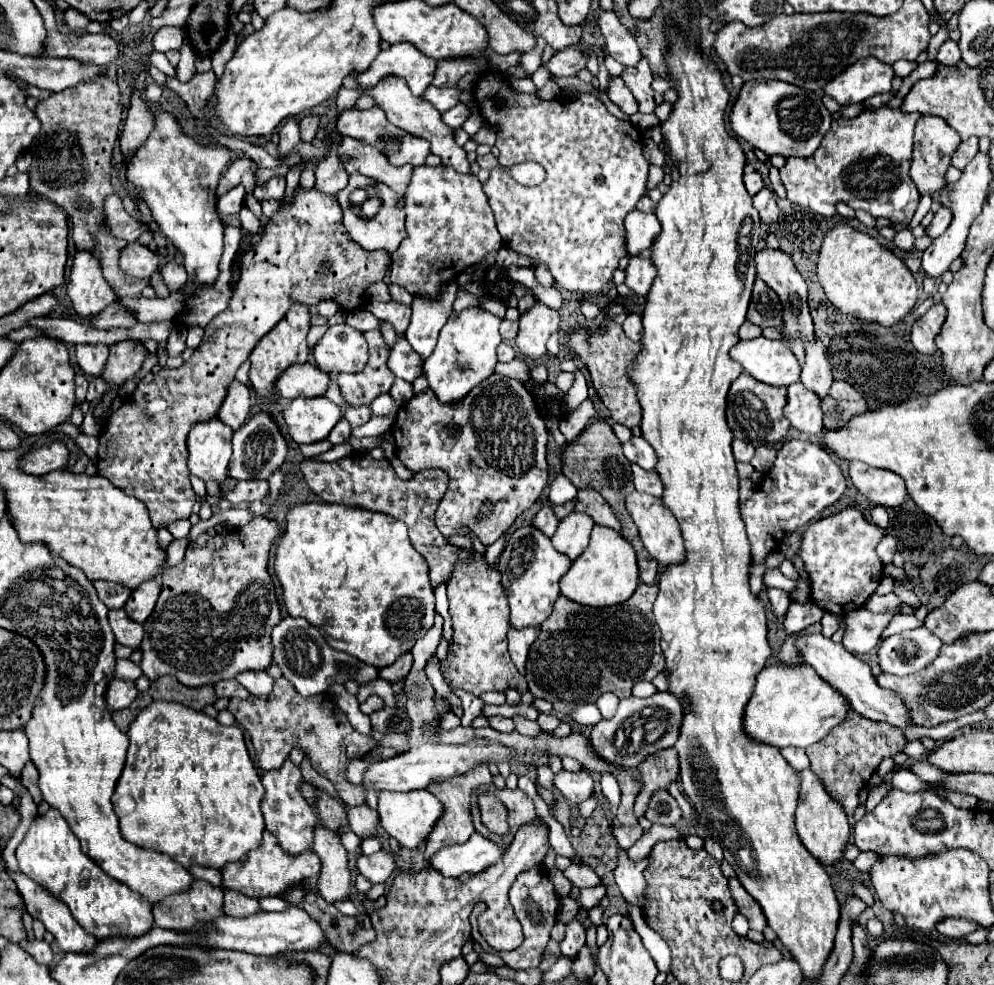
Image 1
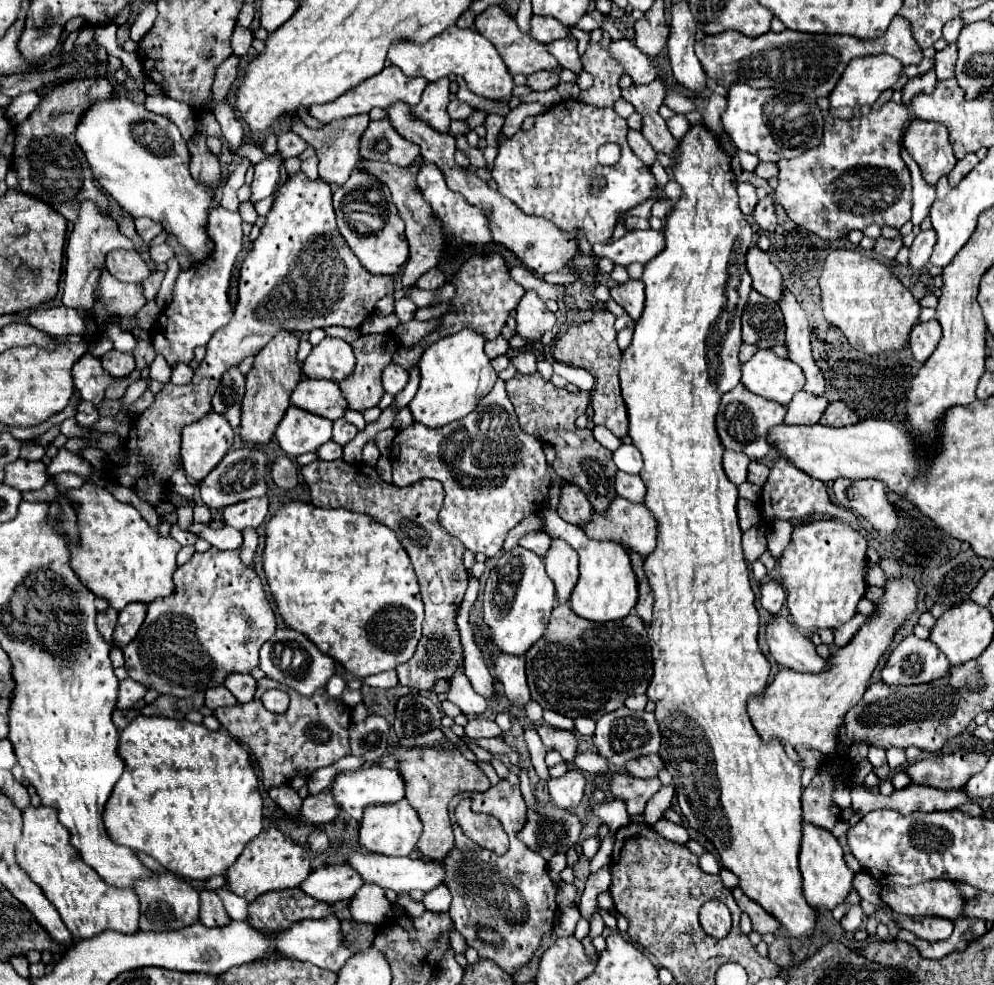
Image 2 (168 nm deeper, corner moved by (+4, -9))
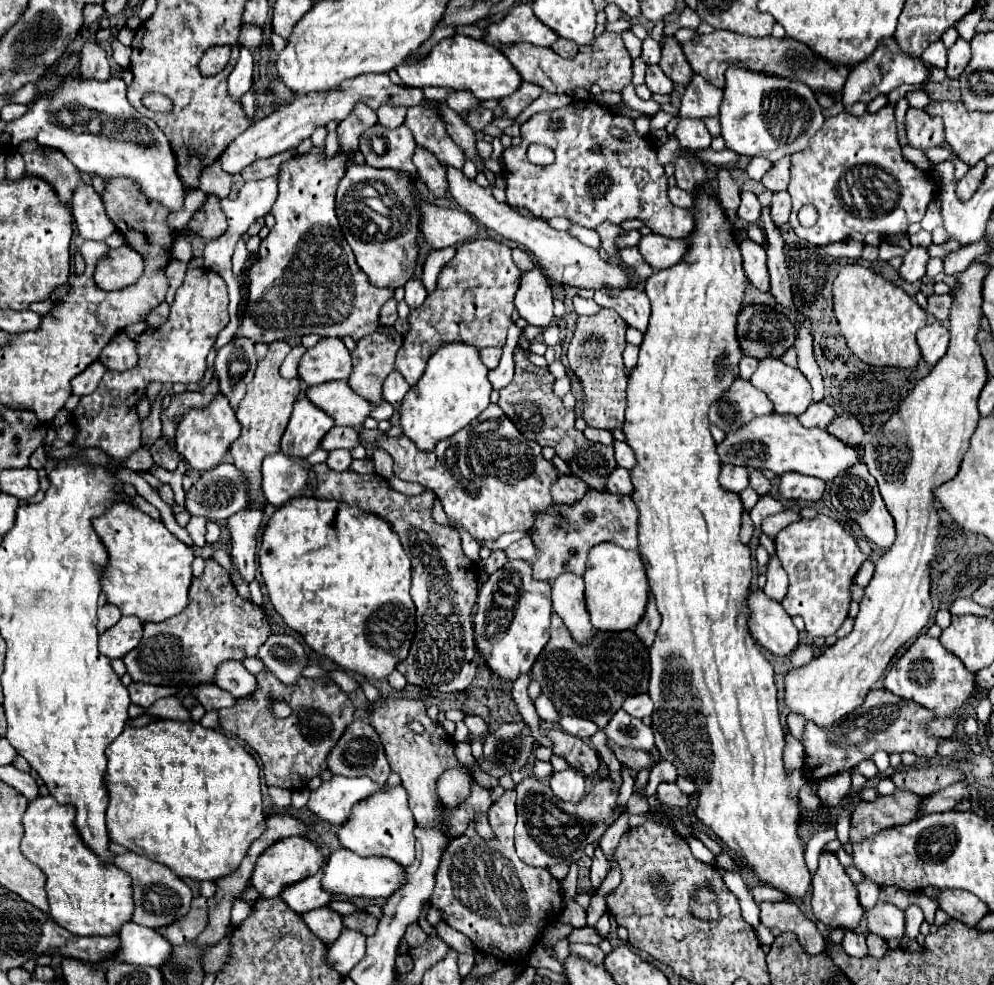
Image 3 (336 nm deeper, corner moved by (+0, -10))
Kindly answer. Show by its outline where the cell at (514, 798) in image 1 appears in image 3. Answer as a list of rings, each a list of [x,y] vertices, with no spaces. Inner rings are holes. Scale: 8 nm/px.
[[[514,788],[506,790],[502,798],[496,800],[488,808],[486,816],[488,816],[488,822],[492,824],[494,840],[482,840],[474,830],[474,822],[470,822],[464,834],[454,838],[442,854],[442,862],[436,874],[436,888],[430,898],[430,904],[440,906],[440,910],[444,912],[446,924],[456,928],[464,936],[468,936],[482,954],[490,954],[504,962],[522,960],[536,946],[544,926],[558,918],[562,910],[562,892],[558,890],[558,886],[554,886],[556,880],[546,868],[528,866],[516,856],[516,850],[514,850],[514,826],[516,826]]]

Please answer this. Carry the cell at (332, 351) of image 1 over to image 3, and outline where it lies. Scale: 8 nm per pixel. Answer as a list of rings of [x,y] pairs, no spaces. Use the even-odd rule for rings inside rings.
[[[322,338],[310,348],[298,366],[298,376],[308,384],[316,386],[330,380],[346,380],[352,372],[350,350],[340,338]]]

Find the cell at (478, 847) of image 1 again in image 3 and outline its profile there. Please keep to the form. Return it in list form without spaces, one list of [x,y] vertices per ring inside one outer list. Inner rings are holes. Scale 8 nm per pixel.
[[[336,850],[330,854],[326,866],[324,866],[324,878],[322,886],[332,894],[346,894],[346,896],[362,896],[362,898],[390,898],[396,890],[402,888],[402,882],[406,882],[406,868],[398,866],[392,858],[380,858],[380,856],[358,856],[352,850]]]

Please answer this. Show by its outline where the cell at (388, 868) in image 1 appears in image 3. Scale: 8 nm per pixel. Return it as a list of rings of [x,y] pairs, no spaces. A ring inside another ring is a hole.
[[[318,870],[318,874],[294,884],[294,886],[288,886],[280,898],[296,912],[300,914],[306,914],[314,908],[322,908],[322,906],[330,906],[330,902],[334,900],[332,894],[326,894],[326,890],[322,890],[322,874],[324,870]]]

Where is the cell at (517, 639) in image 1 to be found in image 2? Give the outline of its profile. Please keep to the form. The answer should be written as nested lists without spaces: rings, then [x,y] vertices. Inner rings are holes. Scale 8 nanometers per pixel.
[[[500,653],[494,663],[494,671],[496,677],[502,681],[504,693],[510,703],[524,707],[526,701],[530,701],[530,691],[524,673],[524,657],[510,657],[506,653]]]

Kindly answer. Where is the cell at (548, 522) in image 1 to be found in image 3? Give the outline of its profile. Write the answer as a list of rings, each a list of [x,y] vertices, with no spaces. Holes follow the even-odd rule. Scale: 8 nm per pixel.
[[[522,538],[522,540],[514,542],[514,544],[510,544],[506,548],[506,554],[508,554],[510,560],[516,560],[516,558],[520,558],[520,560],[532,560],[534,554],[538,554],[538,550],[534,550],[532,538]]]

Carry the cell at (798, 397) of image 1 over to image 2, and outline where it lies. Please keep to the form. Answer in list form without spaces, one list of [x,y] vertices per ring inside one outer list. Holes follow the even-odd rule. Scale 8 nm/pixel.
[[[800,391],[794,395],[792,403],[788,405],[784,423],[786,425],[814,425],[820,421],[826,407],[828,407],[828,399]]]

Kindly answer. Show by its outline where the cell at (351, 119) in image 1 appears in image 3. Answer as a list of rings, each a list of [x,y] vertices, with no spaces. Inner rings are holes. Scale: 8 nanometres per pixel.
[[[380,124],[372,126],[360,136],[360,152],[366,158],[366,164],[374,168],[394,168],[414,172],[412,156],[416,150],[414,136],[402,124],[394,130],[384,128]]]

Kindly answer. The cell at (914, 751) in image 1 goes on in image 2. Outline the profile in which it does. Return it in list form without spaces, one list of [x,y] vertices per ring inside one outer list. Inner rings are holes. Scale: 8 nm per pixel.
[[[888,749],[888,765],[890,769],[900,769],[906,765],[906,755],[904,749]]]

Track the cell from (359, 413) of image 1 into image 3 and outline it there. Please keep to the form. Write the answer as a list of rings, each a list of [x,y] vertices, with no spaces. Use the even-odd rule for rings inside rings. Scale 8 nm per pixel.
[[[334,426],[330,430],[330,434],[326,434],[326,438],[322,440],[322,448],[324,450],[334,450],[334,448],[346,448],[352,450],[360,444],[358,432],[352,426]]]

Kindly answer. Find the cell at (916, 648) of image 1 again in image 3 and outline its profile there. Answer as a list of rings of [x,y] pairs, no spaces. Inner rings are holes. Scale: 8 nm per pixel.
[[[922,632],[914,640],[914,644],[888,670],[888,674],[884,678],[884,688],[894,692],[896,696],[914,700],[914,702],[926,706],[928,710],[932,710],[938,716],[938,720],[930,722],[932,736],[950,738],[956,732],[956,726],[950,720],[950,714],[956,708],[960,708],[966,702],[966,698],[972,694],[974,674],[968,672],[964,668],[964,664],[940,644],[938,638],[930,638],[926,632]]]

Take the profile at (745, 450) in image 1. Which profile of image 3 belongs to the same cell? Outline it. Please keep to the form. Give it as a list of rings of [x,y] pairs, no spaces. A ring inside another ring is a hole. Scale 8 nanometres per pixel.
[[[722,466],[720,486],[730,492],[742,492],[748,486],[748,470],[744,466]]]

